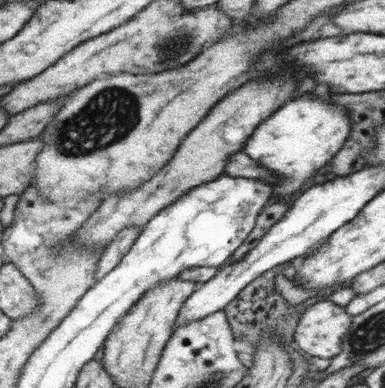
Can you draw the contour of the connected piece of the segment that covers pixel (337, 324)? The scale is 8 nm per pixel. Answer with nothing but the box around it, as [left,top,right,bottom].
[292,298,352,359]

